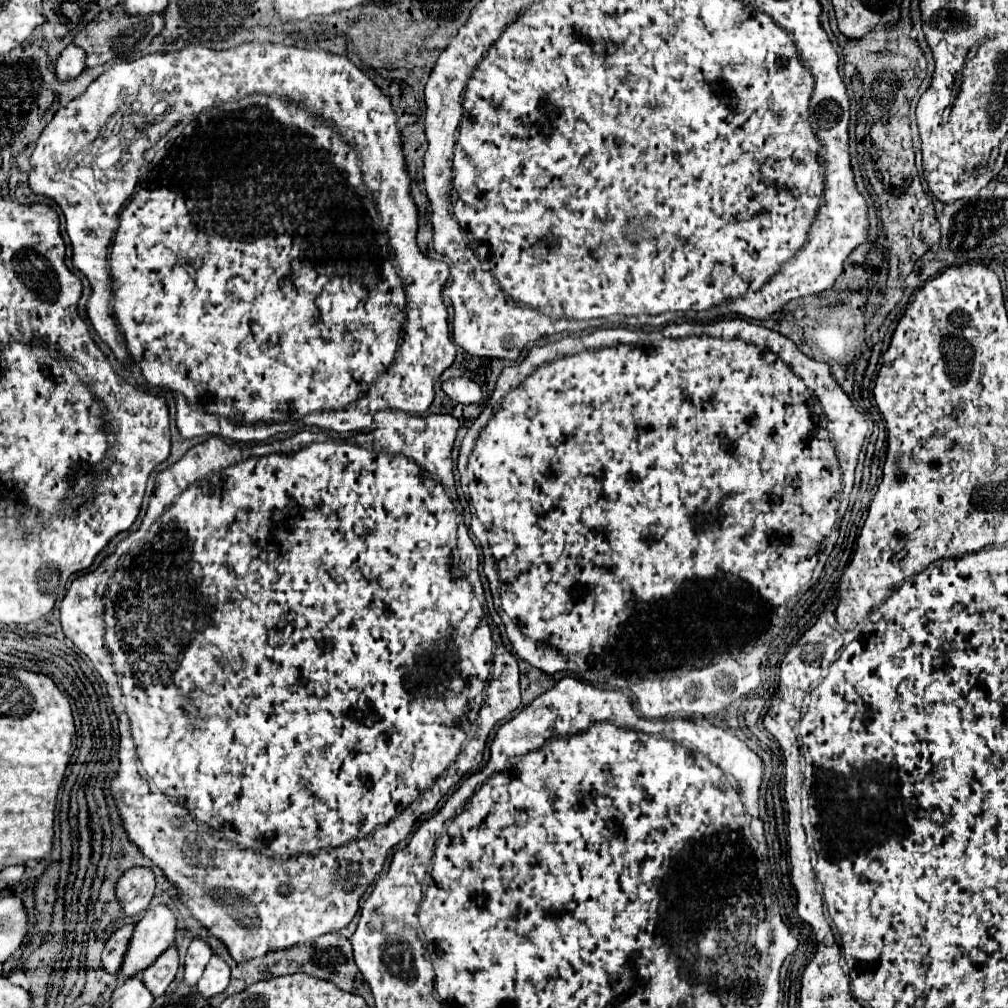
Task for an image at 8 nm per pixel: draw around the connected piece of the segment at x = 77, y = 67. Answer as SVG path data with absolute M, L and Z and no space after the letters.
M68 45L56 61L58 81L66 81L68 77L78 77L86 67L84 61L86 61L86 53L82 49L76 49L76 45Z

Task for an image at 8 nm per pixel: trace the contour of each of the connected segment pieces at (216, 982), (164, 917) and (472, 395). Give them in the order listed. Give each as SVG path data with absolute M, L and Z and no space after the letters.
M212 955L212 959L208 961L208 965L204 969L204 975L200 977L200 981L196 985L196 989L198 989L200 997L204 997L208 1001L214 995L224 993L228 983L230 983L230 967L218 955Z
M166 905L150 907L136 921L118 981L128 981L152 965L176 939L176 915Z
M456 377L456 379L444 381L442 383L442 391L450 399L454 399L456 403L470 405L470 403L480 403L482 401L482 389L480 389L480 385L476 385L468 377Z

